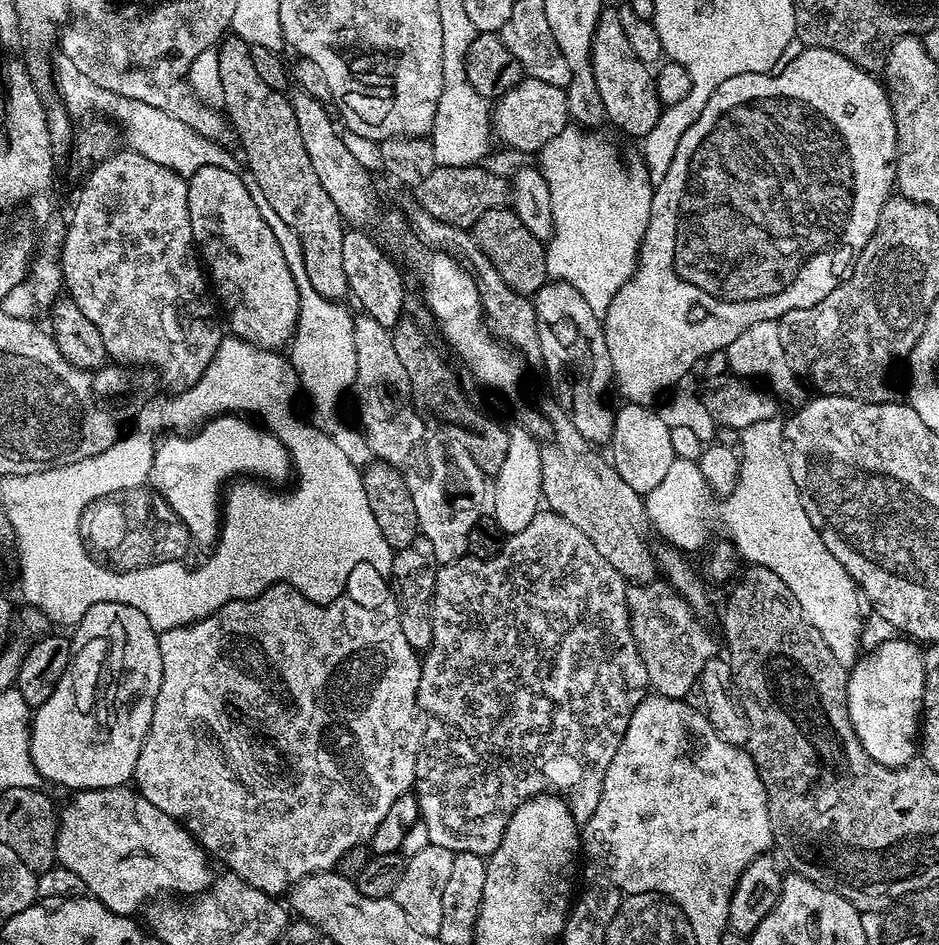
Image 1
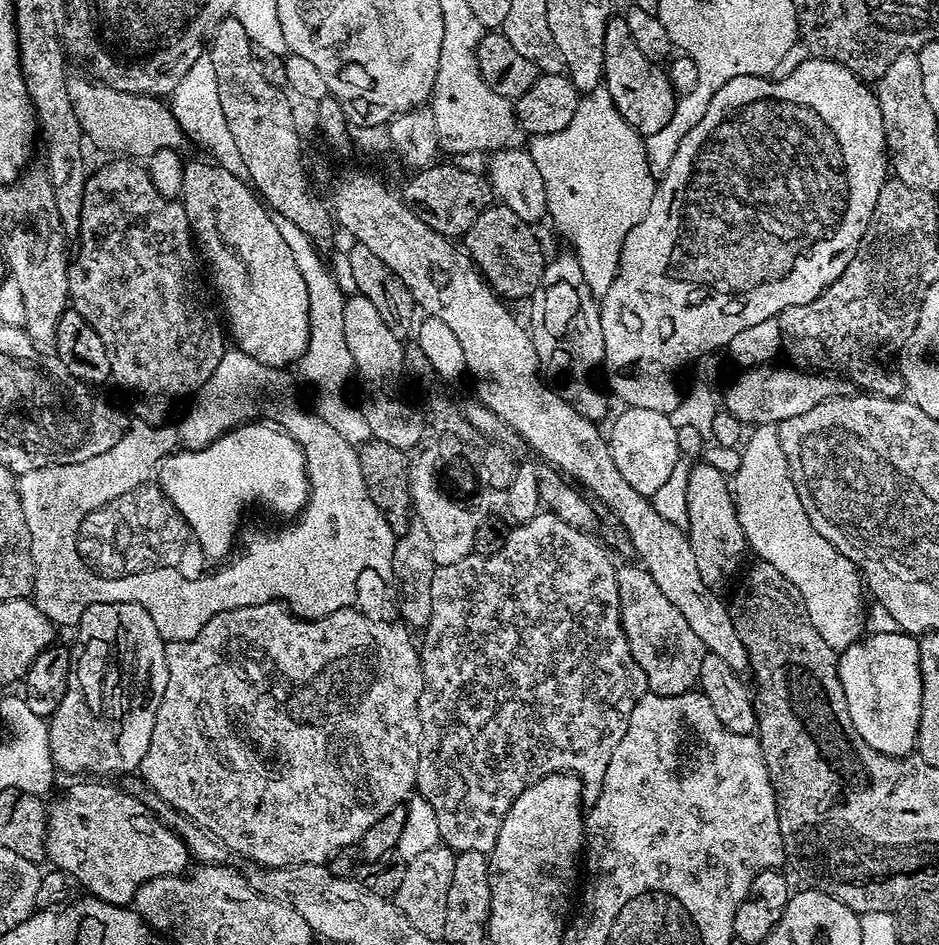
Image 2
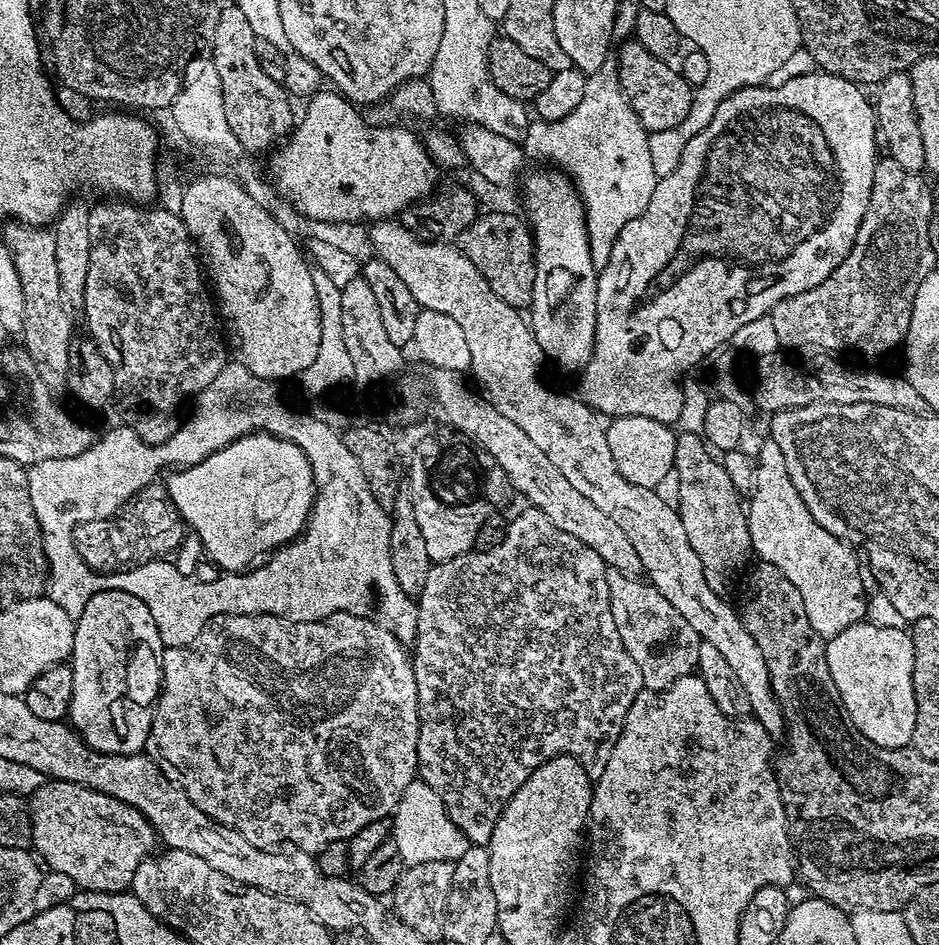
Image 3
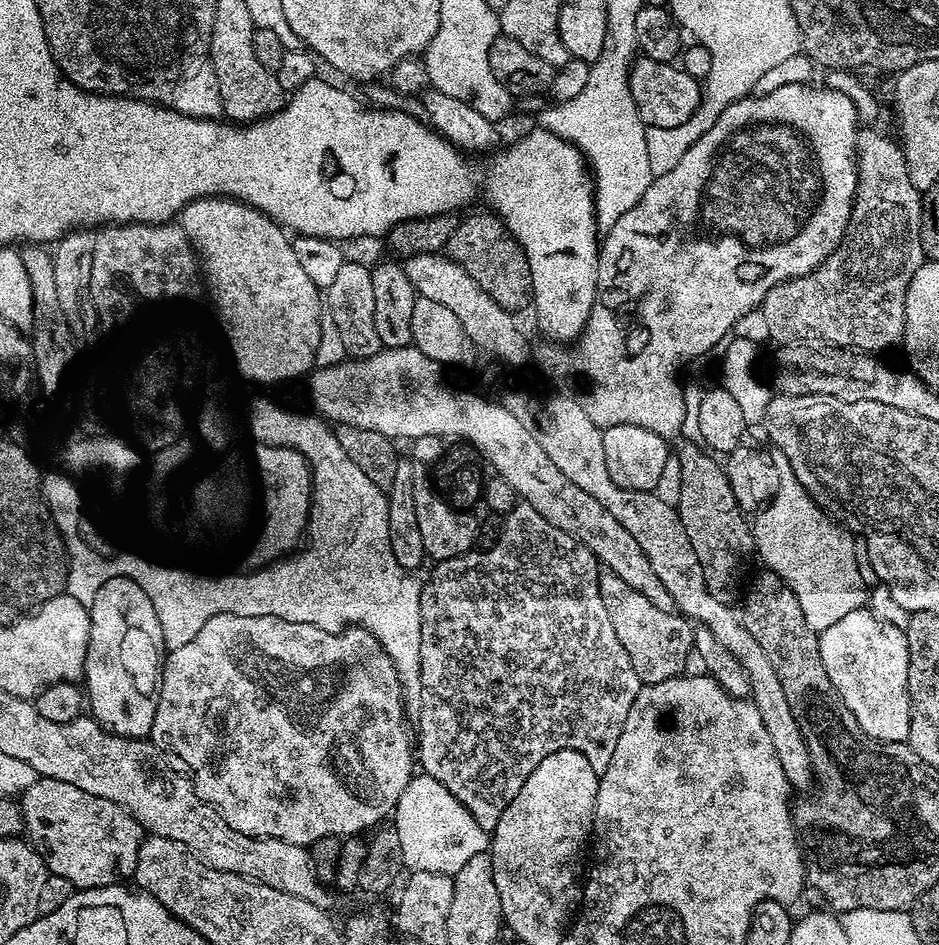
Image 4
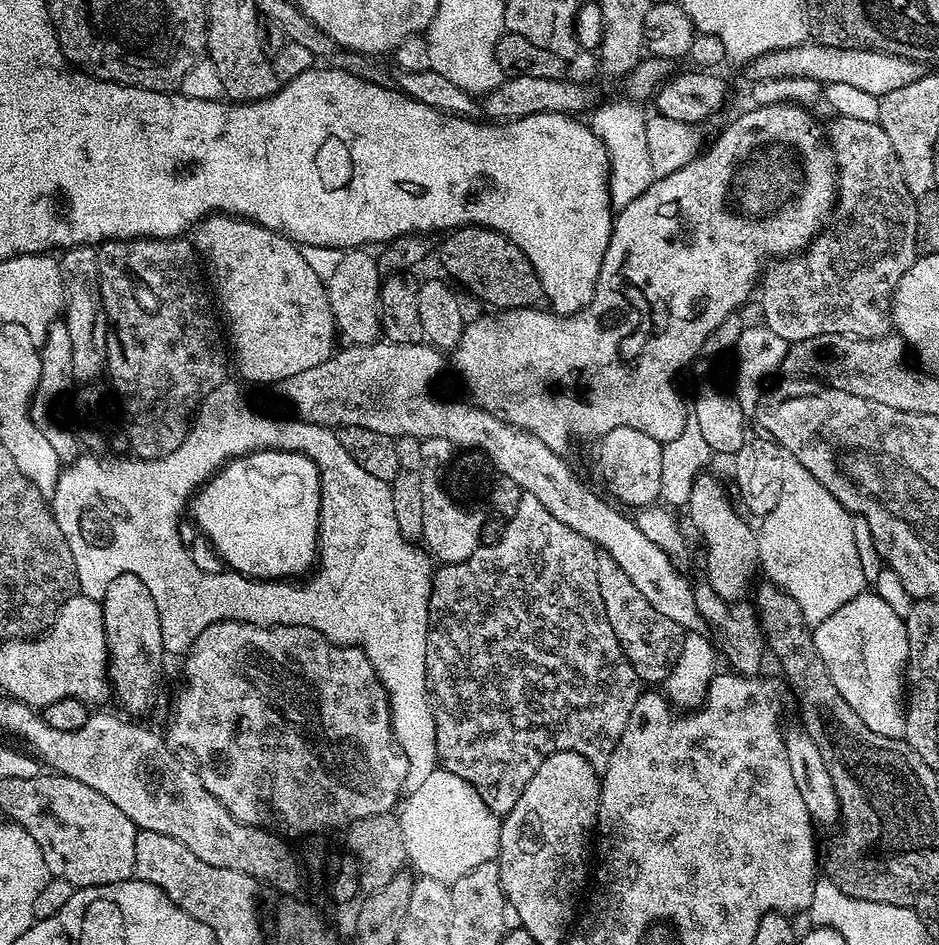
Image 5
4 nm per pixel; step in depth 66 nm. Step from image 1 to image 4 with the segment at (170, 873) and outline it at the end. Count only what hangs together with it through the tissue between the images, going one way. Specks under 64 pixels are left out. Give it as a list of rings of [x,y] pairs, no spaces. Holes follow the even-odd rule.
[[[37,778],[18,803],[27,839],[40,840],[49,873],[66,878],[76,890],[119,884],[135,873],[142,829],[122,806],[86,794],[78,786],[70,786],[70,782],[43,778]]]

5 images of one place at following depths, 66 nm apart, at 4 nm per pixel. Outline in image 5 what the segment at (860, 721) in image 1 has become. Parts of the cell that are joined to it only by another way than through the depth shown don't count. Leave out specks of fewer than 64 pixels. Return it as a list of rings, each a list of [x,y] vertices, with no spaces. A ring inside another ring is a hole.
[[[859,592],[846,606],[838,606],[830,618],[815,625],[812,637],[822,662],[826,662],[828,681],[838,686],[838,694],[846,698],[850,710],[874,730],[895,740],[906,730],[906,669],[908,667],[908,635],[905,617],[896,613],[888,600],[876,592]]]

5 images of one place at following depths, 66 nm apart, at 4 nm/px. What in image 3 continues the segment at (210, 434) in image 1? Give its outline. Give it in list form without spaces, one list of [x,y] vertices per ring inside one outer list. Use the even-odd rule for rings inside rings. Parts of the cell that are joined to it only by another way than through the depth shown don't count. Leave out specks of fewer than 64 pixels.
[[[252,433],[227,444],[192,467],[169,473],[165,487],[185,525],[198,536],[207,556],[228,574],[247,571],[267,554],[303,533],[316,497],[313,470],[302,450],[268,433]]]

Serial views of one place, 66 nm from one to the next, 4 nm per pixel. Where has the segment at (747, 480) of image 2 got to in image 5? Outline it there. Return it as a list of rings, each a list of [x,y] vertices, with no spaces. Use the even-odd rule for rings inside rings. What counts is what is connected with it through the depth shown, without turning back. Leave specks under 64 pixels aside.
[[[785,459],[782,498],[758,528],[762,572],[798,602],[805,621],[813,625],[821,624],[838,606],[846,606],[850,598],[865,591],[864,560],[856,545],[855,523],[853,513],[847,512],[806,466]]]

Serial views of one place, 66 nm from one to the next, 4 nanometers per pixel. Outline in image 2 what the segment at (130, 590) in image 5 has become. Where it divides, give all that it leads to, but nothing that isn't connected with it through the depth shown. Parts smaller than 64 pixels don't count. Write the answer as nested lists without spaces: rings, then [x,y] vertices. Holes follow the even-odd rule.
[[[119,600],[109,604],[91,604],[80,619],[76,632],[76,648],[72,658],[72,673],[68,679],[68,689],[58,706],[58,710],[46,724],[46,745],[52,753],[53,765],[61,773],[64,772],[101,772],[101,777],[108,778],[111,772],[133,772],[139,769],[142,758],[146,758],[146,750],[150,750],[150,734],[154,734],[154,718],[158,718],[158,706],[162,706],[162,694],[166,694],[166,678],[168,667],[166,666],[166,654],[164,646],[166,641],[158,634],[158,626],[146,614],[146,610],[133,600]]]

